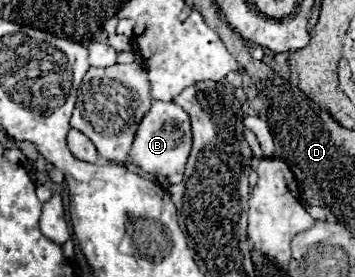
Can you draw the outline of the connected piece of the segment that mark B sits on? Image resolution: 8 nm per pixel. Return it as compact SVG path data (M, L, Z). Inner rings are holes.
M154 100L150 112L142 118L140 128L136 132L136 140L130 150L130 162L134 166L140 166L148 174L170 176L176 172L184 172L190 146L192 146L192 132L190 132L188 114L174 102Z

